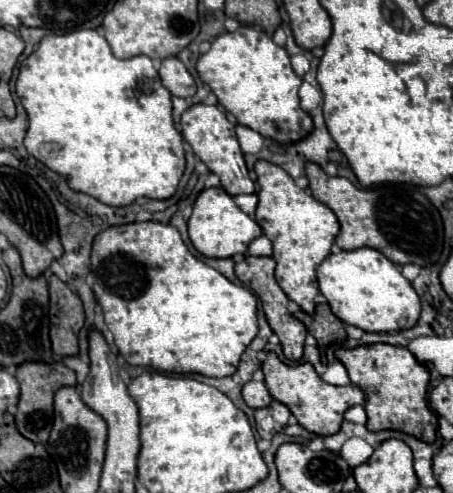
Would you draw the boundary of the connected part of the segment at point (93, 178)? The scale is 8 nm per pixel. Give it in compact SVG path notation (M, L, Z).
M81 28L81 30L73 30L73 32L63 34L48 33L39 42L39 48L21 64L19 78L17 78L17 96L21 98L21 104L29 114L29 130L27 130L27 136L25 136L27 152L31 156L35 156L39 162L43 162L47 168L65 176L67 184L73 190L85 192L85 194L89 194L89 196L93 196L93 198L97 198L97 200L101 200L103 204L109 204L109 206L129 206L131 202L135 202L141 196L155 198L155 200L167 200L175 194L177 184L179 184L179 180L183 176L183 170L185 170L183 136L175 128L175 122L173 122L171 92L167 88L163 88L161 78L159 78L159 74L157 74L149 56L133 56L133 58L127 58L127 60L115 58L111 48L109 48L109 42L97 29Z

